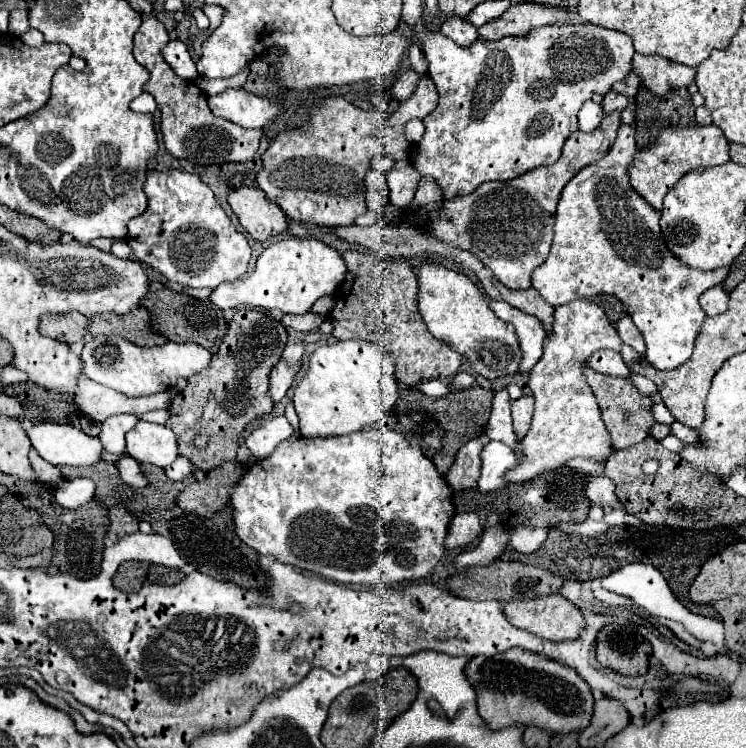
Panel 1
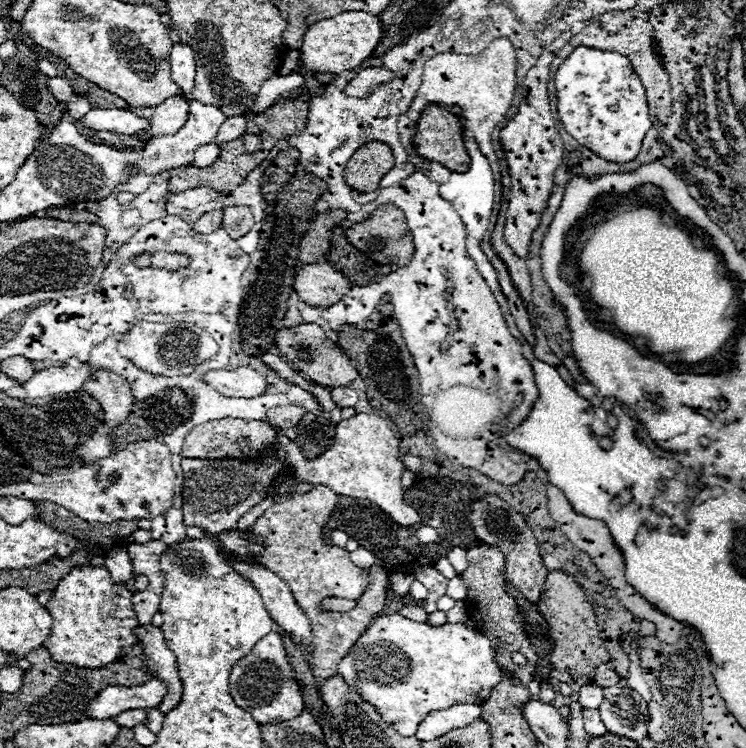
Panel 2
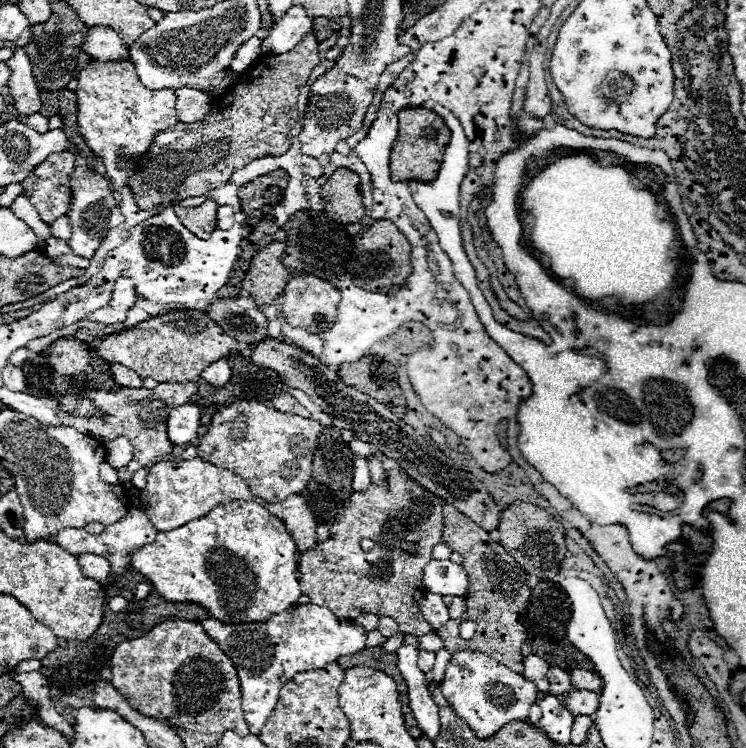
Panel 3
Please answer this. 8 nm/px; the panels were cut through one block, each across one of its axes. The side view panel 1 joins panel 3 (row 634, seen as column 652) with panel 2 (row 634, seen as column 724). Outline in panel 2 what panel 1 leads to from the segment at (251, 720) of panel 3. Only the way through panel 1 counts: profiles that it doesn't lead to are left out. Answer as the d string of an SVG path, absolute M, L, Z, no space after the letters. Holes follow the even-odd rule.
M278 632L264 636L246 658L240 658L230 672L230 694L242 710L252 714L252 718L262 724L274 724L296 718L304 710L304 700L298 696L300 688L294 680L294 670L284 652Z

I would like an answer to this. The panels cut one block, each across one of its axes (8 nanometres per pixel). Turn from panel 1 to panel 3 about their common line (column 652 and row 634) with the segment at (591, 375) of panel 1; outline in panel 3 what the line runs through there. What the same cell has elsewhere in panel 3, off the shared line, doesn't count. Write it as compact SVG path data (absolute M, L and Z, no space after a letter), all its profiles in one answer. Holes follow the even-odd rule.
M392 468L386 472L386 480L380 484L370 484L366 492L354 490L350 498L344 502L344 510L338 516L338 522L330 526L330 540L320 542L314 550L308 550L300 556L300 586L302 592L308 594L310 602L318 606L330 608L338 618L356 620L364 614L376 616L390 616L398 622L400 634L418 634L424 636L434 628L422 618L420 608L416 606L422 598L424 584L422 584L422 568L432 560L432 548L442 542L442 498L434 496L420 484L408 484L404 472ZM370 538L374 540L374 550L364 552L360 548L360 540Z

